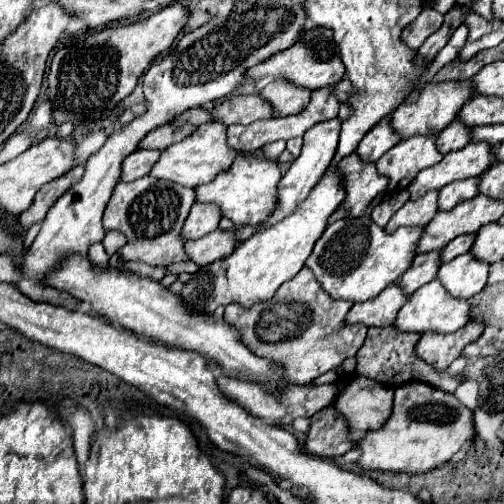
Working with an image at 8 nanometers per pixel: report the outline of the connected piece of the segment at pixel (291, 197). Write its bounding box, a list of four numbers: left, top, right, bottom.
[238,119,340,241]

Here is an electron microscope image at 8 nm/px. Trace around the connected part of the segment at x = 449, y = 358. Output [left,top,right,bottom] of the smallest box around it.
[416,321,484,371]

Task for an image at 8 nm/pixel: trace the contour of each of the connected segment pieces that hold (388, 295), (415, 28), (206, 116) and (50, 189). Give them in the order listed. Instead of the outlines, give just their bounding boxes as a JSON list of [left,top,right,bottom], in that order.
[[346,285,408,327],[404,7,442,49],[174,107,212,125],[20,165,84,229]]

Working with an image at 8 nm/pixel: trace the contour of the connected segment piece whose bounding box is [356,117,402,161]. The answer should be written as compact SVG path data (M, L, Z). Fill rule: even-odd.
M384 117L378 125L374 125L366 137L358 145L358 155L364 161L378 161L386 151L390 151L396 143L402 141L402 137L392 127L392 117Z

